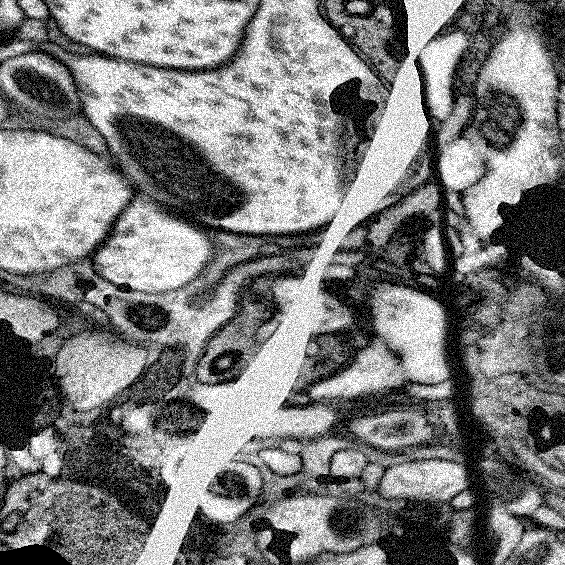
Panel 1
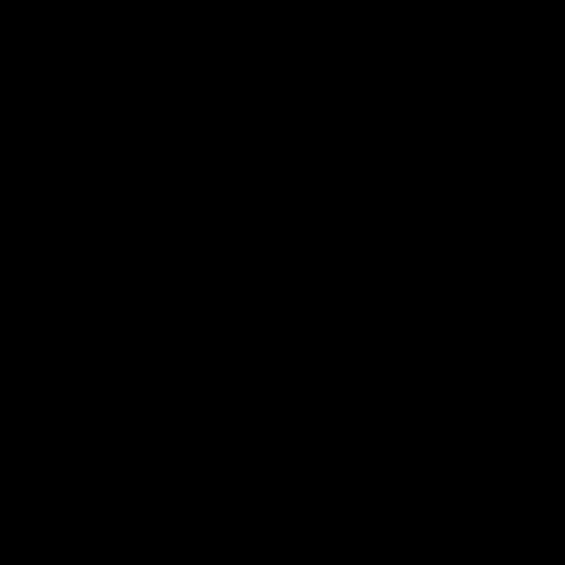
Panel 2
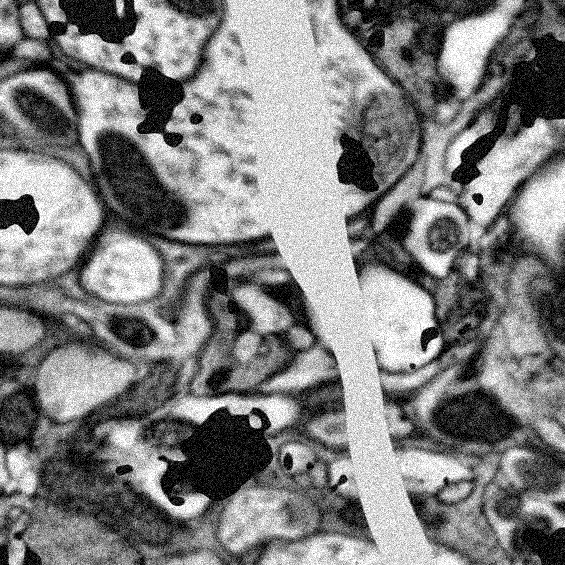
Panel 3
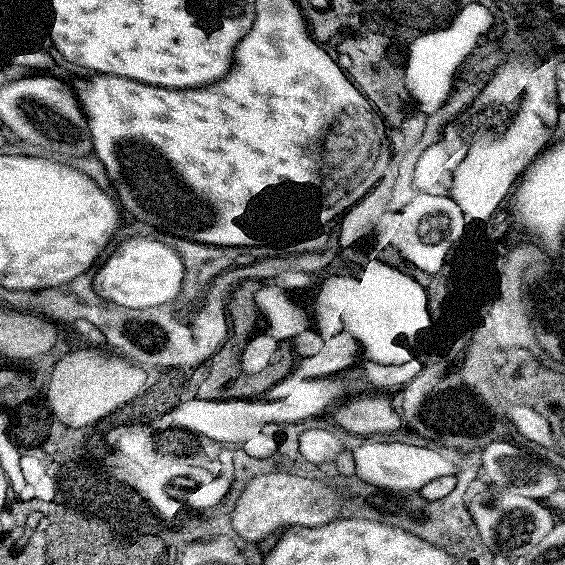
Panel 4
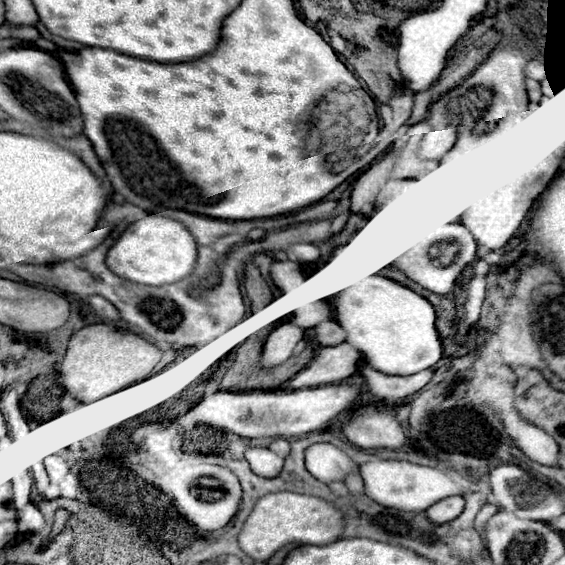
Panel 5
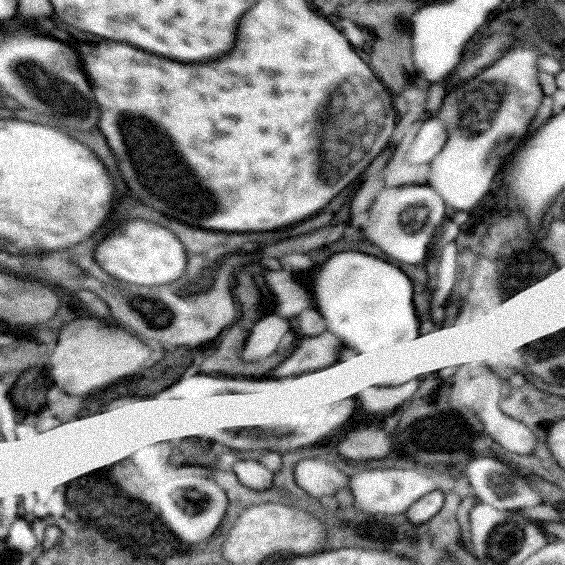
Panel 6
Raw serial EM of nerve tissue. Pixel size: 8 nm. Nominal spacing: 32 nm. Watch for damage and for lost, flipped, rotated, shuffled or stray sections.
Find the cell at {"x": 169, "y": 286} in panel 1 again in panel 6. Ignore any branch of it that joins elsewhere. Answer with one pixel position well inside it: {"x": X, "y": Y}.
{"x": 148, "y": 254}

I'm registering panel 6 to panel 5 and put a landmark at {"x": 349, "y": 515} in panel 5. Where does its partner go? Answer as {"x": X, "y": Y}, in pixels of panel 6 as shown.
{"x": 337, "y": 526}

